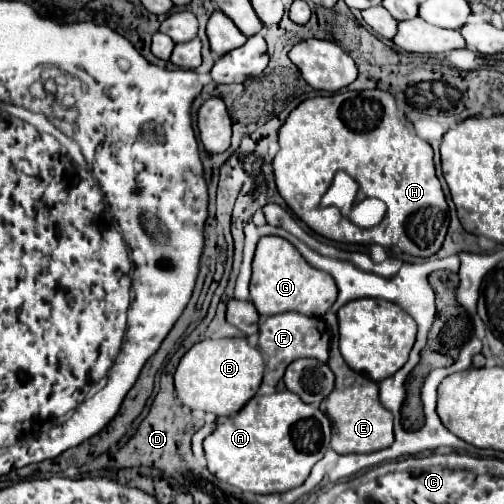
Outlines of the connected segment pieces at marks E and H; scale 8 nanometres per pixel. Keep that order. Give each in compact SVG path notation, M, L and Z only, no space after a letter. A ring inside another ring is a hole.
M328 311L323 319L331 336L329 366L335 372L335 388L323 400L323 412L331 420L331 448L339 454L353 452L377 452L389 448L393 444L393 414L385 410L379 402L377 382L361 376L353 368L349 368L339 354L338 320L335 313Z
M361 90L361 92L339 92L333 96L317 96L301 102L285 120L279 130L279 152L273 158L275 184L281 198L287 206L301 218L313 232L321 234L327 240L343 244L361 244L371 246L379 244L383 248L399 246L411 256L427 258L435 254L449 226L449 208L441 190L441 182L435 176L433 166L433 148L415 134L413 124L397 108L395 98L383 90ZM337 170L345 170L355 182L359 182L357 202L365 198L379 198L387 204L387 214L383 222L375 228L363 230L351 224L341 216L337 208L321 208L321 196L331 186L331 180Z

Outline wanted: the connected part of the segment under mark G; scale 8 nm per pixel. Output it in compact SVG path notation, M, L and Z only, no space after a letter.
M263 236L257 242L253 258L253 276L251 276L251 302L255 304L261 316L273 316L281 312L301 312L305 316L321 318L335 302L337 288L335 280L327 272L313 270L297 248L279 236Z

